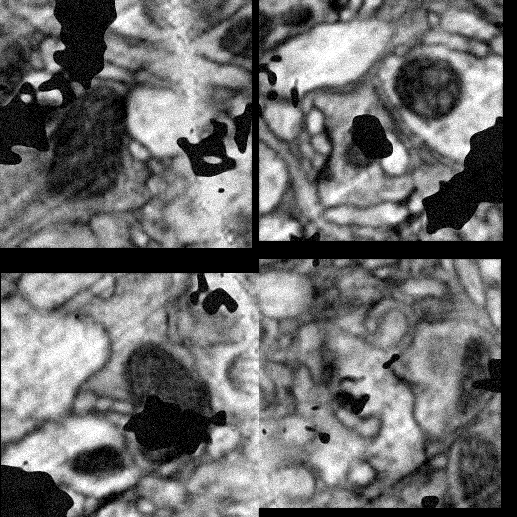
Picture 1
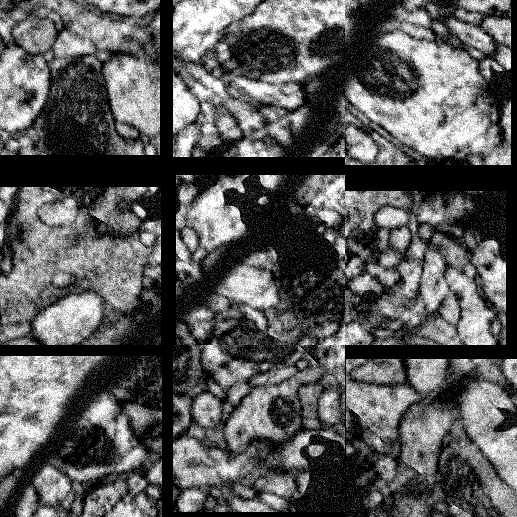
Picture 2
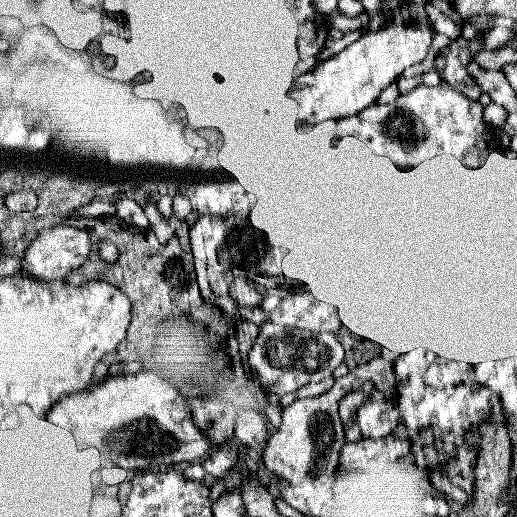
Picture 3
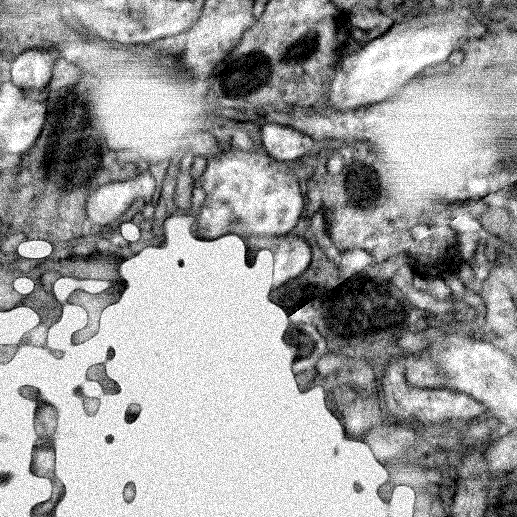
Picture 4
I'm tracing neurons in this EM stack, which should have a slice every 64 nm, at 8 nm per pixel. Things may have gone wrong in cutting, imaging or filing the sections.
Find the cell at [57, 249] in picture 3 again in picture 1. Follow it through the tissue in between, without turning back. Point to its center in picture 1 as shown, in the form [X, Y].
[48, 284]

